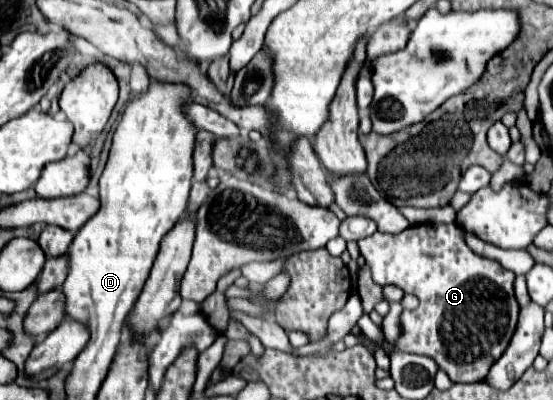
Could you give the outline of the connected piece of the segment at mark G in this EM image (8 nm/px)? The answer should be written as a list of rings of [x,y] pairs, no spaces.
[[[423,223],[411,225],[397,235],[373,233],[371,237],[359,239],[361,255],[365,257],[375,283],[393,283],[405,293],[419,297],[415,311],[403,310],[401,314],[401,337],[399,349],[415,355],[433,357],[437,365],[449,375],[453,383],[477,383],[487,377],[489,367],[503,355],[511,341],[517,319],[517,299],[513,293],[515,273],[503,269],[497,261],[485,259],[473,253],[467,243],[463,229],[457,223]]]

